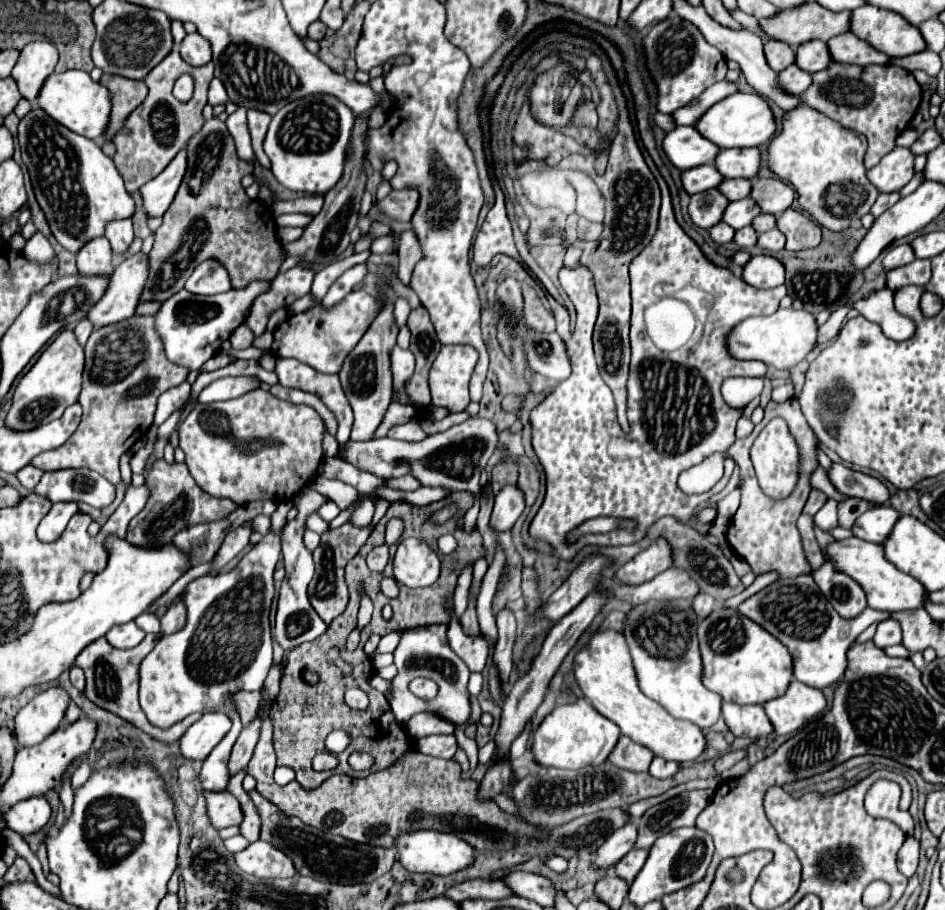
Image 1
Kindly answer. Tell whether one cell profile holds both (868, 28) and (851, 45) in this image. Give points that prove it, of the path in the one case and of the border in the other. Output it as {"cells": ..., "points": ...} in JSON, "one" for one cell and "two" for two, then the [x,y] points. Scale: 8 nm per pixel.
{"cells":"two","points":[[850,30],[854,35],[858,36],[858,39],[866,41],[874,49],[885,53],[890,61]]}

